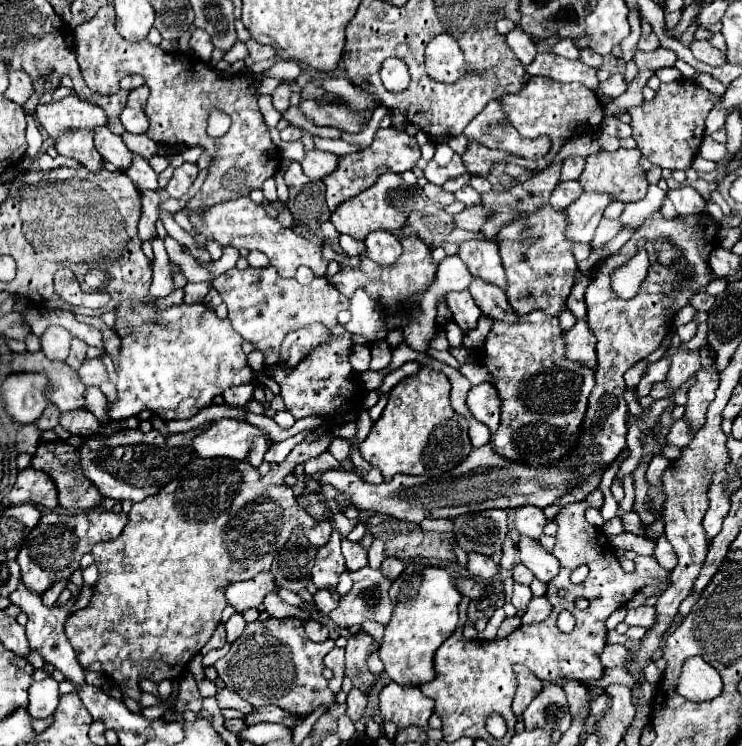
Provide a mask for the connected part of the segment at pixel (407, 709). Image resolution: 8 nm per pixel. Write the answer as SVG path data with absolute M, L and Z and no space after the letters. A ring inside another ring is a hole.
M390 682L380 692L382 718L394 722L398 728L414 724L427 730L432 712L434 712L434 700L424 696L418 686L402 686Z

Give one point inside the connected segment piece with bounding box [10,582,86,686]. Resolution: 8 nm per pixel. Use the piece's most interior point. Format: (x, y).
(45, 628)

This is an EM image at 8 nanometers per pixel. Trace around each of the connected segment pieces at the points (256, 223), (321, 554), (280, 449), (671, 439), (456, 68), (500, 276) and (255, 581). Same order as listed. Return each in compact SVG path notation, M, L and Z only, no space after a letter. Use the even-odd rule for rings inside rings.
M240 196L240 198L236 198L236 200L226 200L226 202L214 204L214 206L210 206L210 208L202 210L202 212L192 212L192 210L188 210L188 208L184 208L184 210L188 212L188 218L190 218L192 226L194 226L194 242L196 242L196 246L198 246L200 250L206 250L206 242L214 238L222 248L232 246L232 248L236 248L236 250L244 248L244 250L260 250L260 252L264 252L264 254L268 256L270 264L280 272L282 278L292 278L292 276L296 274L298 266L302 266L302 264L304 264L304 266L310 266L316 276L324 276L324 274L326 274L328 262L322 260L322 248L316 246L316 244L310 244L310 242L304 240L302 236L296 236L292 228L284 228L276 218L272 218L260 204L252 202L248 196Z
M334 528L326 546L318 548L316 564L312 570L312 582L318 588L336 590L338 578L344 570L346 570L346 566L344 566L344 556L340 552L340 534L338 534L338 528Z
M307 430L282 442L272 444L268 452L264 455L264 461L271 464L280 464L283 462L289 453L288 451L292 450L296 444L300 443L300 435L307 435Z
M680 418L672 424L672 430L666 436L666 442L676 444L678 448L686 448L690 444L692 436L694 436L694 432L690 430L690 422L686 422L686 418Z
M440 34L426 46L426 72L438 82L458 82L472 74L458 42L450 34Z
M468 240L460 244L460 260L468 266L474 276L480 276L502 290L506 290L506 274L498 256L498 246L494 240Z
M258 574L246 582L234 582L226 588L226 600L236 612L244 612L248 608L258 608L266 594L274 590L274 578L270 574Z

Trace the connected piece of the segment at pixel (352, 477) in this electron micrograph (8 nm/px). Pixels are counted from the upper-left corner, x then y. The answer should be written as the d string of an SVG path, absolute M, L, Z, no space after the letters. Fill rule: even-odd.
M708 214L696 216L678 216L674 220L662 220L662 234L670 238L670 242L678 242L678 250L688 262L688 272L694 276L696 286L680 280L672 268L654 260L654 252L650 250L650 270L644 278L638 294L630 300L622 300L610 286L610 272L596 272L586 288L586 306L588 306L588 326L598 338L596 352L598 352L598 368L596 368L596 386L588 398L586 418L582 422L582 430L578 434L578 442L574 450L554 462L550 468L532 468L520 462L508 462L494 452L494 446L484 444L482 448L474 448L470 456L458 464L450 474L444 478L430 480L418 476L396 474L390 482L382 482L380 486L372 486L360 480L354 472L342 470L328 470L320 482L332 484L336 490L342 490L352 496L352 504L360 510L374 510L380 514L388 514L406 522L420 524L424 518L456 518L466 512L478 512L488 508L520 508L526 504L546 508L558 502L564 494L572 492L578 482L586 482L598 470L610 468L610 464L622 454L626 448L626 418L628 408L624 400L626 384L624 372L634 366L636 362L644 360L652 354L664 336L670 332L670 324L674 314L684 308L690 298L708 286L708 254L716 246L719 225ZM680 284L680 286L678 286Z

